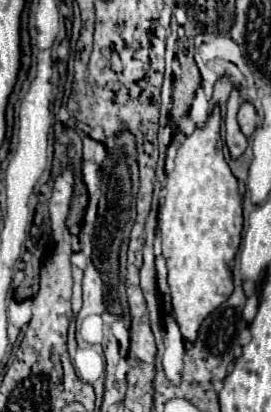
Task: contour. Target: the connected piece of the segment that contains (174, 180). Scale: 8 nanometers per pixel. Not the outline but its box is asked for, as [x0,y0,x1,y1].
[159,105,243,341]

